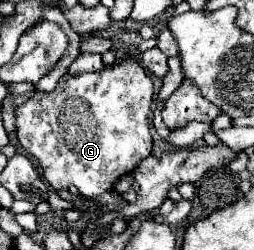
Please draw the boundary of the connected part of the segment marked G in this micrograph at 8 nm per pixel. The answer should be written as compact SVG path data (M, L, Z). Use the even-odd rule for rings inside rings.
M128 58L112 68L80 76L62 76L52 92L34 90L32 98L16 108L16 136L24 150L38 158L44 178L56 190L76 186L86 198L96 198L110 192L118 178L130 174L140 160L150 156L152 136L148 128L148 112L152 104L154 86L138 60Z

